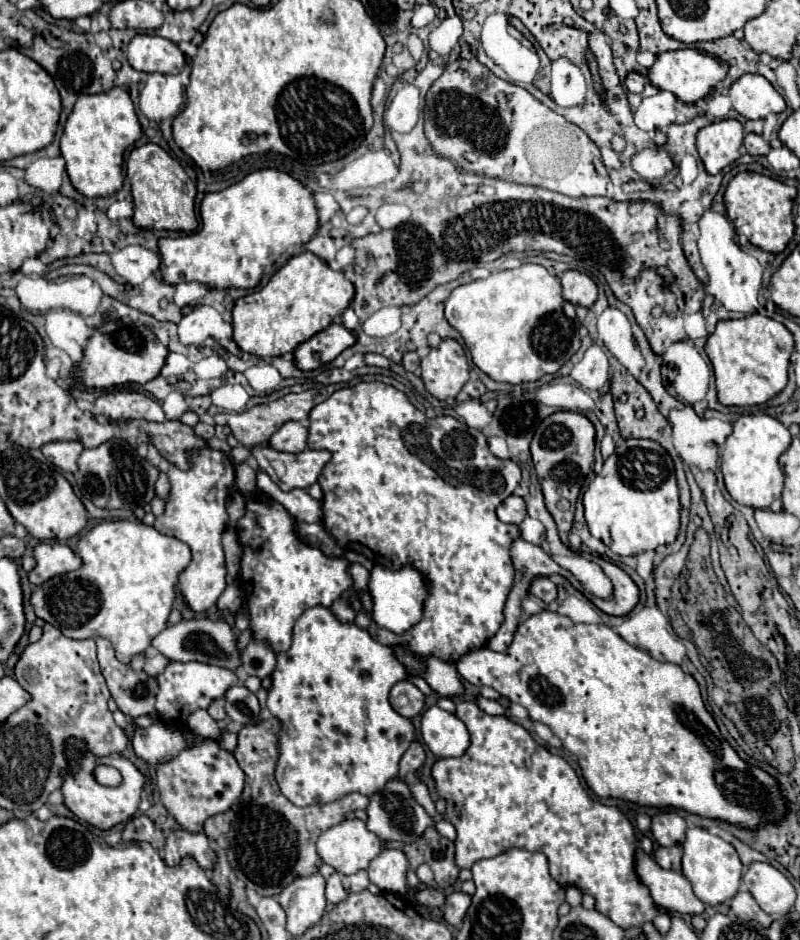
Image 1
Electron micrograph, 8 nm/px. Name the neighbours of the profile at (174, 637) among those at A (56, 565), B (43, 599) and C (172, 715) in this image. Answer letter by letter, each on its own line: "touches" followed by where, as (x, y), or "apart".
A: apart
B: touches (156, 635)
C: touches (203, 662)

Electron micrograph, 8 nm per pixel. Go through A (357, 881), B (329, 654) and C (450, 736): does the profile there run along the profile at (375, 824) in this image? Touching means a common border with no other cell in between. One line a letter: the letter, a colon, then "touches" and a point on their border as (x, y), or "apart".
A: apart
B: touches (383, 786)
C: apart

